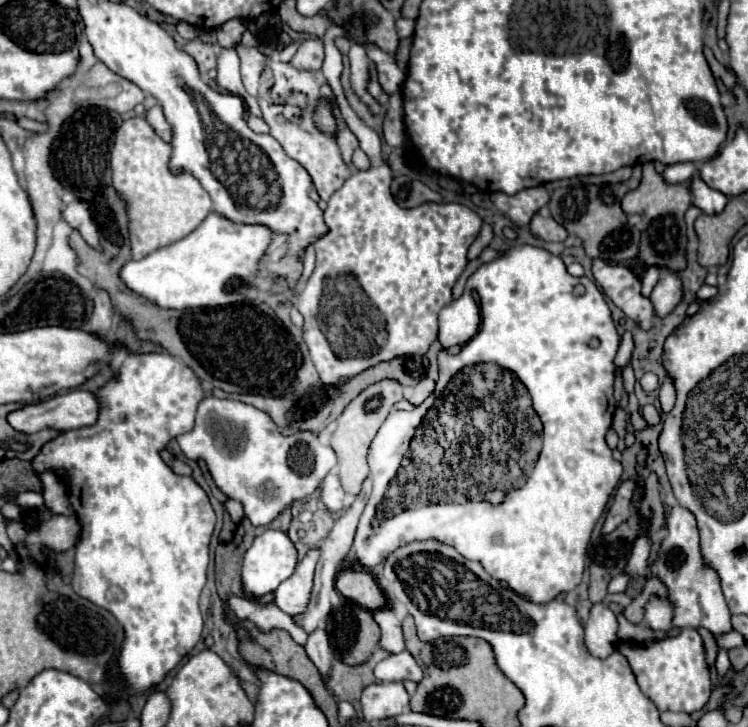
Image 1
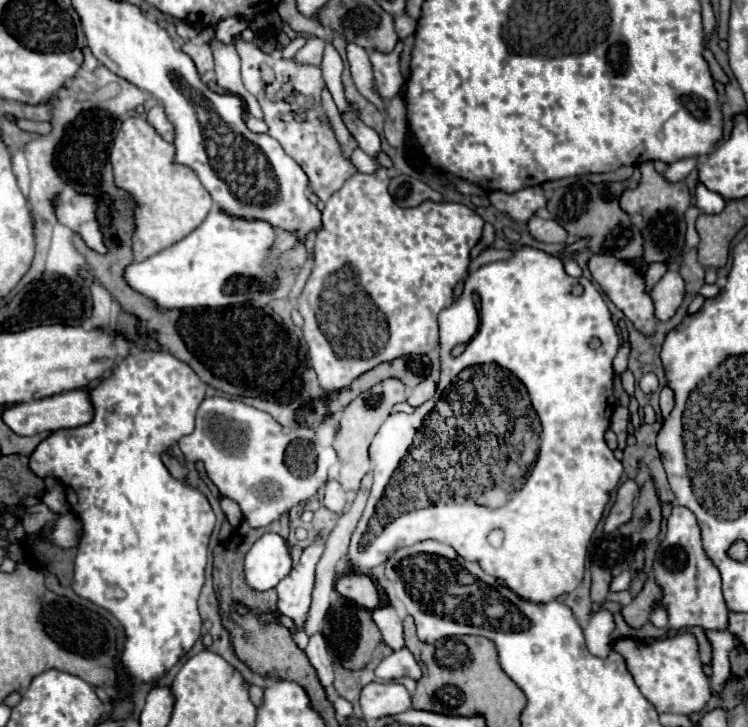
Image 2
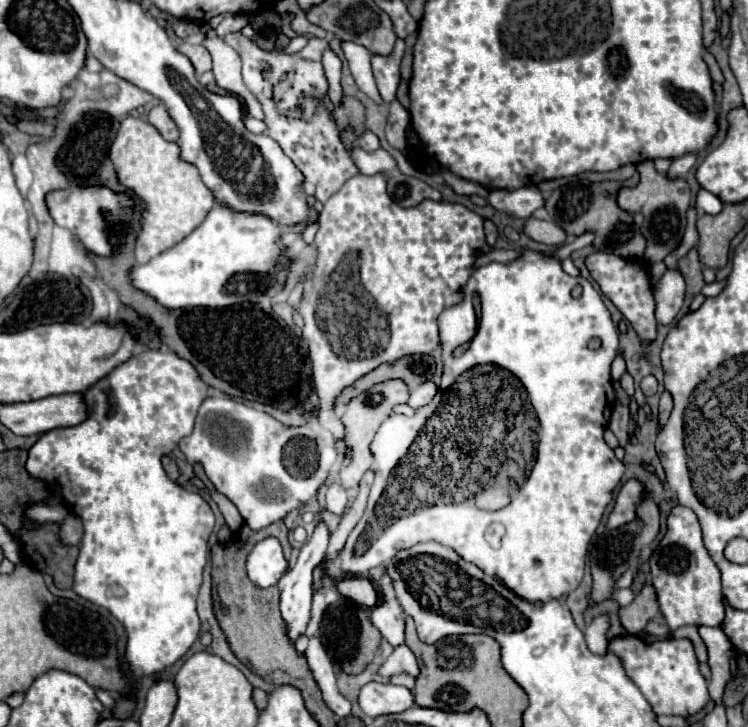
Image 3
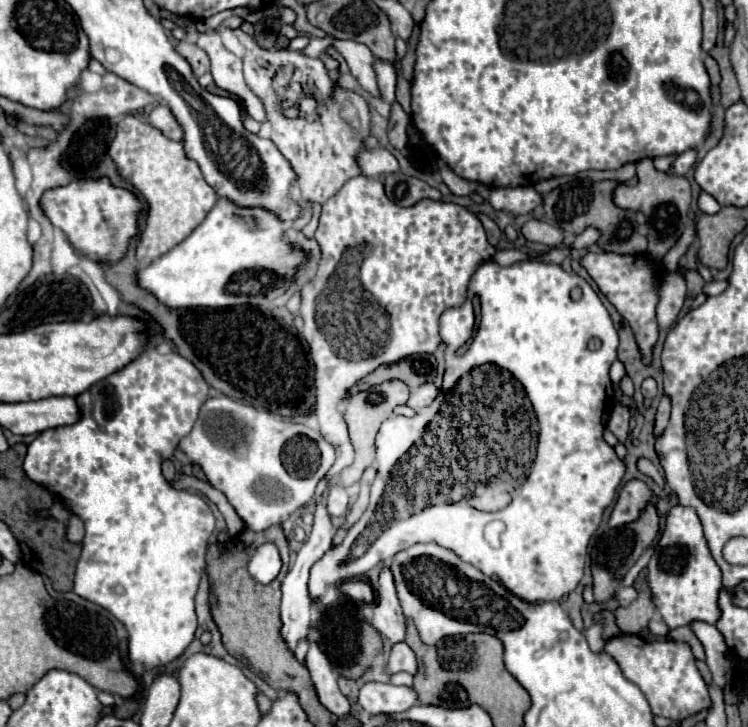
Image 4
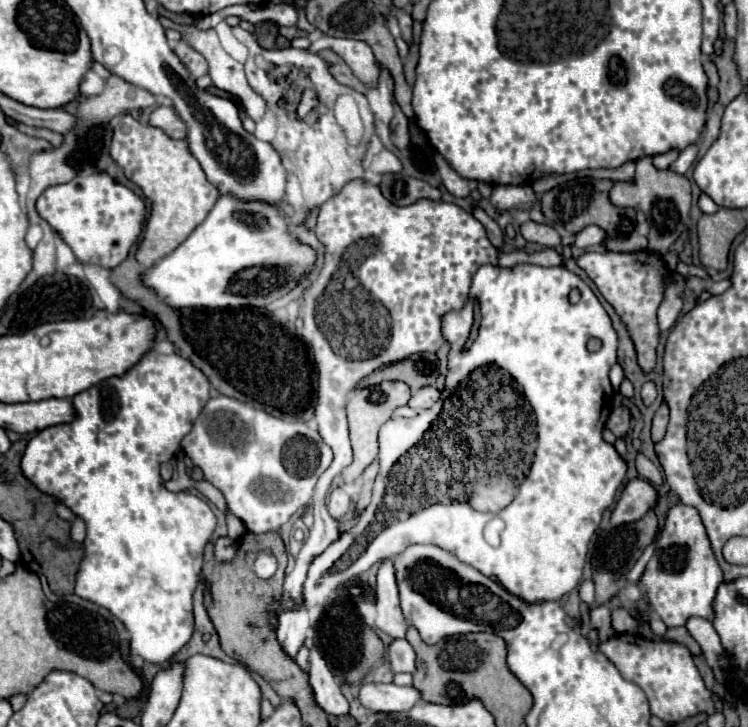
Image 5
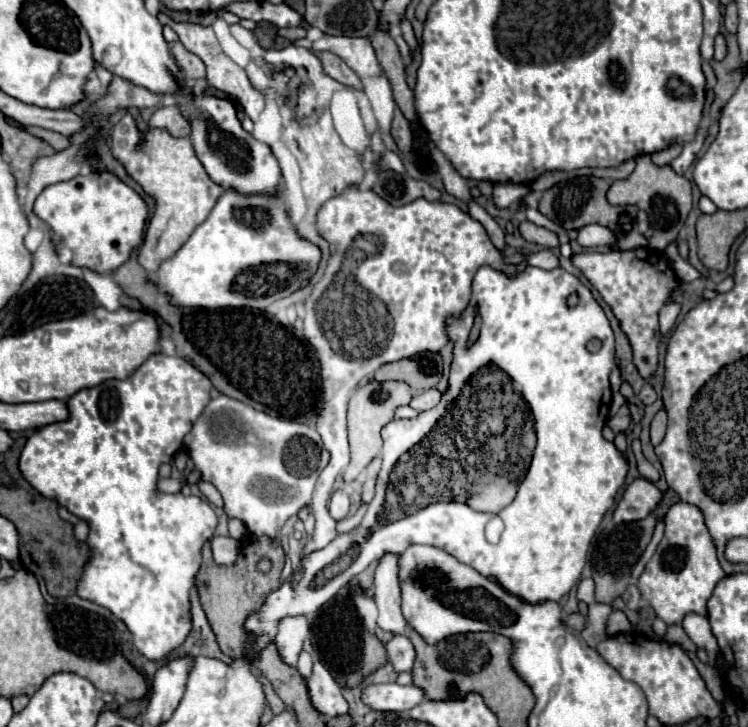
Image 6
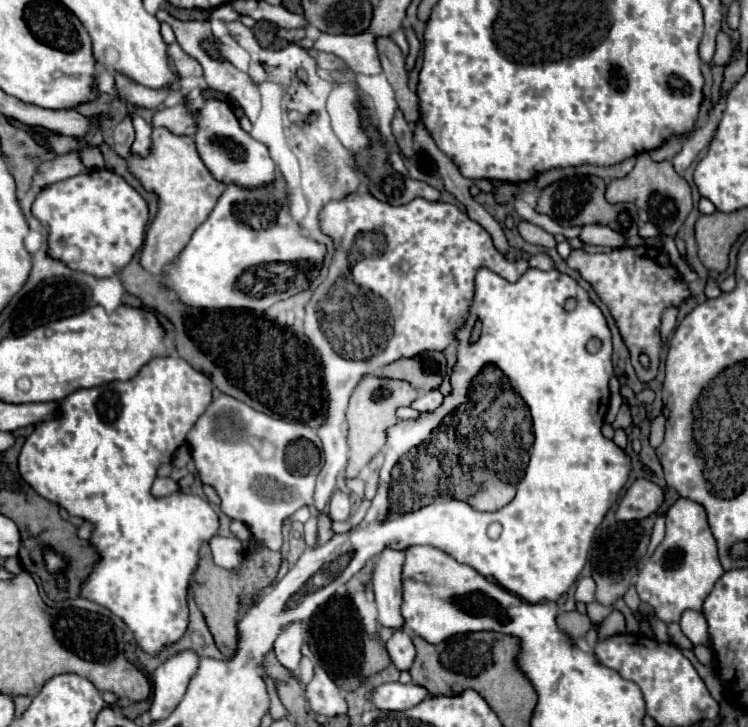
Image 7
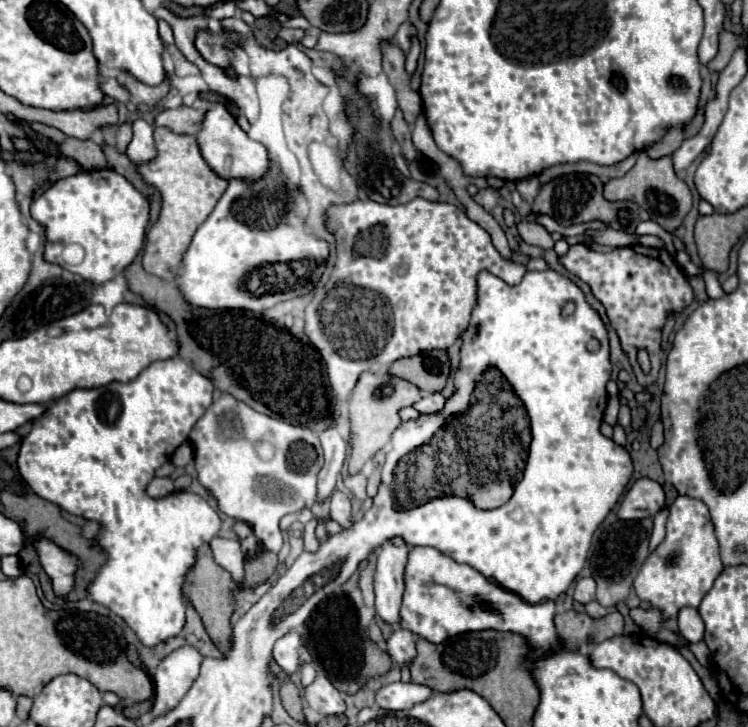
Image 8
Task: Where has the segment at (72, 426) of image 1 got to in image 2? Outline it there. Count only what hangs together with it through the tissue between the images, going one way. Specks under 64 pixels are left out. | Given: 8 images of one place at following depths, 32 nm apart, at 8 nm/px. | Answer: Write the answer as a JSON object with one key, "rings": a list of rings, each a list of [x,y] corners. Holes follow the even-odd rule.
{"rings":[[[70,390],[70,392],[62,392],[50,398],[42,398],[42,400],[34,400],[28,404],[18,404],[10,410],[4,412],[4,422],[22,436],[32,436],[32,434],[40,434],[44,430],[62,430],[62,428],[78,428],[84,426],[88,422],[92,422],[92,400],[88,398],[86,390]]]}

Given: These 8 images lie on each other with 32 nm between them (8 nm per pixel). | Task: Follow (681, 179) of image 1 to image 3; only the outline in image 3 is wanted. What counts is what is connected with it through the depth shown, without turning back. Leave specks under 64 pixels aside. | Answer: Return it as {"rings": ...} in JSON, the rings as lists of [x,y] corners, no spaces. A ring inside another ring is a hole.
{"rings":[[[686,154],[686,156],[682,156],[682,158],[676,158],[676,160],[670,164],[666,176],[672,178],[672,180],[674,180],[674,178],[684,178],[694,166],[696,166],[696,156],[694,156],[694,154]]]}

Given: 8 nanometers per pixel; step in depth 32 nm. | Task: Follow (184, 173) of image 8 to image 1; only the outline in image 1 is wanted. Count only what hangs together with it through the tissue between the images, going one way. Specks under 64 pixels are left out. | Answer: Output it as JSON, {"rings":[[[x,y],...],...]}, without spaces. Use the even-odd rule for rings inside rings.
{"rings":[[[144,116],[128,118],[116,132],[116,142],[110,154],[112,184],[126,206],[134,260],[140,260],[146,254],[188,236],[212,210],[208,192],[194,176],[174,176],[170,172],[170,154],[172,146],[158,138]]]}

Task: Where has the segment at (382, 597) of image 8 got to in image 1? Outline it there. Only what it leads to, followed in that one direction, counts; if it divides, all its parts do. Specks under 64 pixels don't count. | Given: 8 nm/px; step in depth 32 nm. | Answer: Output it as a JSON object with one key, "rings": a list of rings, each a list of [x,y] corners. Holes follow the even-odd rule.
{"rings":[[[390,608],[374,610],[374,620],[378,622],[382,636],[380,636],[380,648],[388,654],[398,654],[404,650],[404,636],[402,636],[402,626],[396,614]]]}

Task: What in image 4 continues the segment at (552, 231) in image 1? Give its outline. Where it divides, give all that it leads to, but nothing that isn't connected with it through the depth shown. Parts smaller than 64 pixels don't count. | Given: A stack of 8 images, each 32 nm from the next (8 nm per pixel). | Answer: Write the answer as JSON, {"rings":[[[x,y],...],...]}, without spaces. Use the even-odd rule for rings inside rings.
{"rings":[[[530,218],[524,226],[522,226],[522,234],[526,236],[526,240],[532,240],[532,242],[540,242],[540,244],[548,244],[548,246],[562,246],[562,232],[560,228],[556,228],[554,224],[548,224],[548,222],[542,222],[542,220],[536,220],[536,218]]]}

